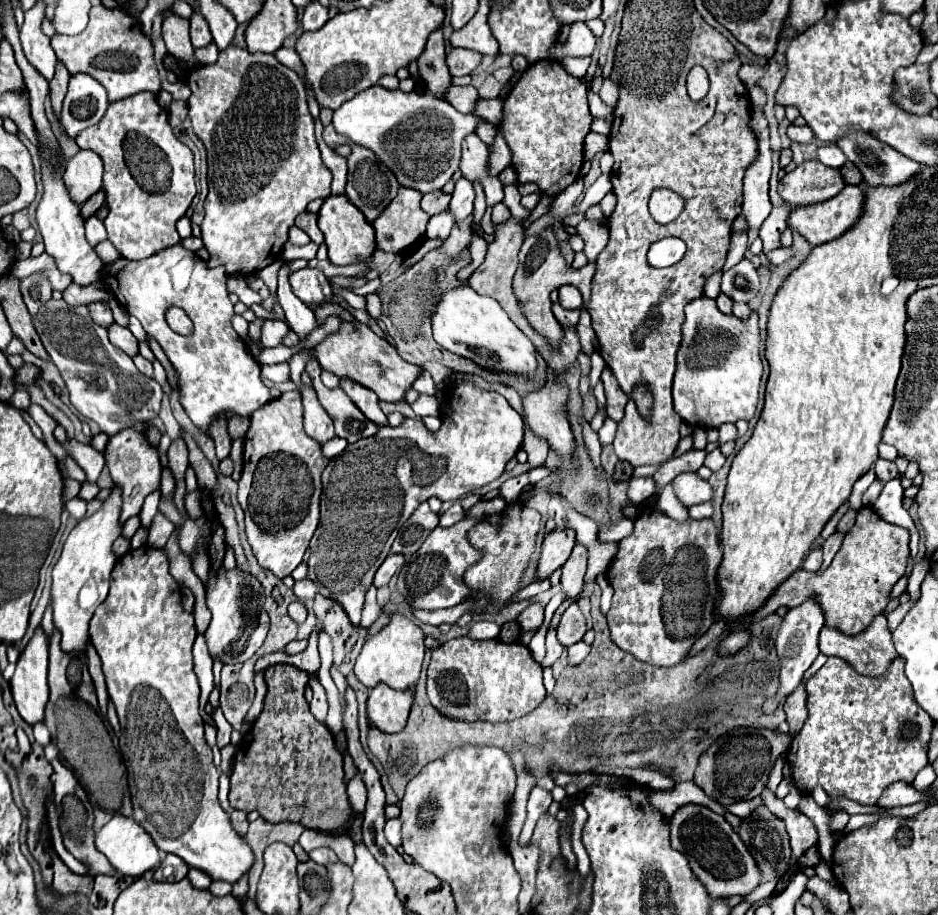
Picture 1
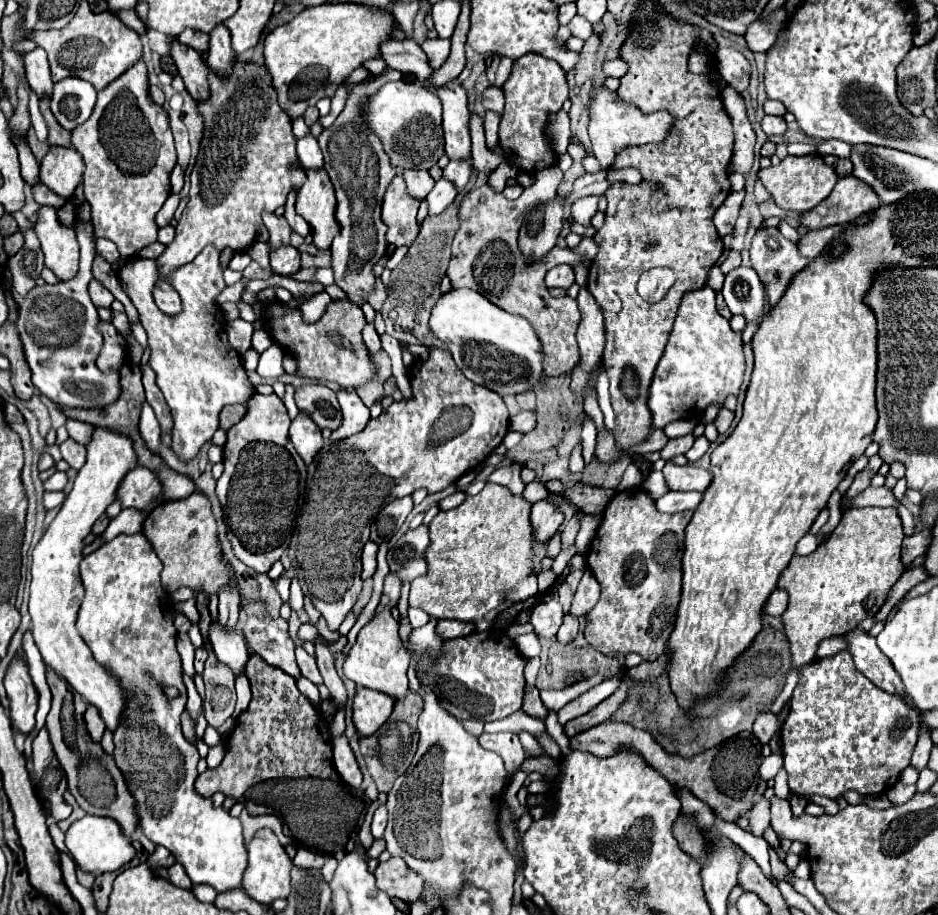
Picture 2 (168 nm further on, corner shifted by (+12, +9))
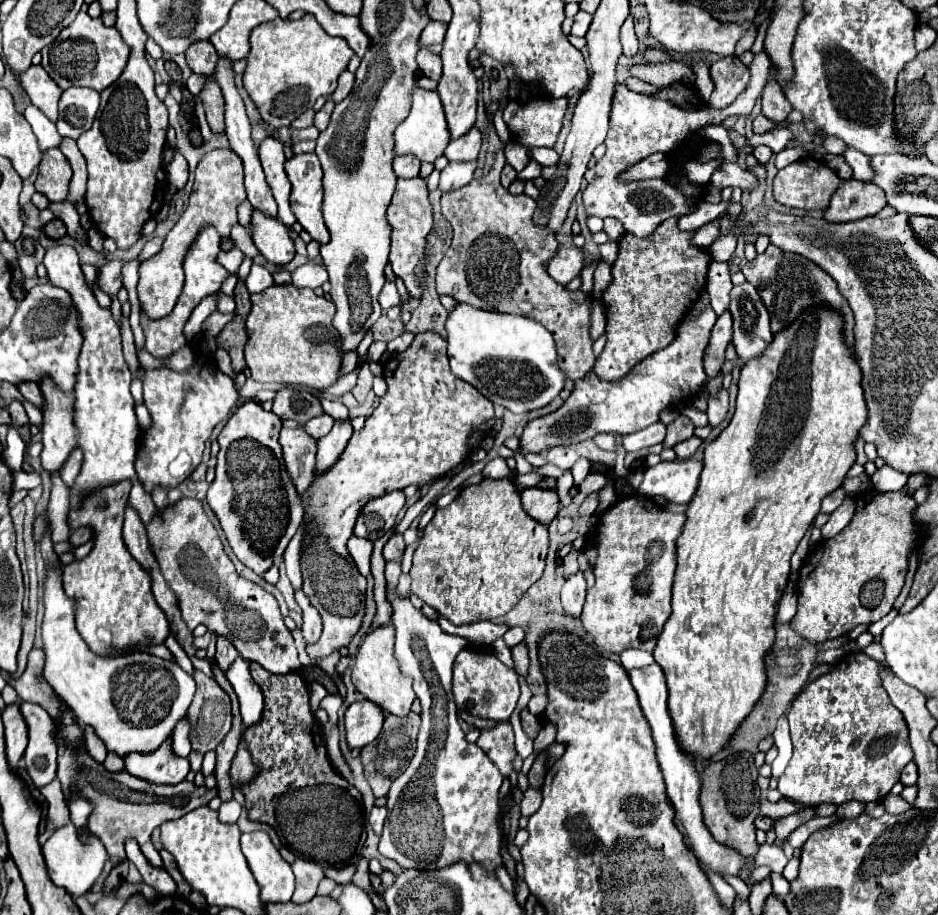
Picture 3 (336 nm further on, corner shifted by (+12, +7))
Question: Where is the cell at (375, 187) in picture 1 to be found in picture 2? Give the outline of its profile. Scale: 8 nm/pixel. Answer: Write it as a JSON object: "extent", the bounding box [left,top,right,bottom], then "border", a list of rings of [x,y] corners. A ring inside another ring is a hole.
{"extent":[318,68,402,304],"border":[[[386,68],[374,82],[366,86],[356,86],[346,102],[346,108],[336,118],[332,128],[326,128],[318,138],[322,154],[324,154],[324,170],[328,172],[336,190],[336,198],[338,198],[336,220],[342,228],[330,248],[332,270],[334,270],[336,284],[348,294],[348,300],[354,304],[360,304],[372,292],[374,280],[376,280],[372,274],[372,266],[386,252],[386,240],[384,240],[386,226],[380,220],[380,206],[382,206],[382,198],[388,184],[396,176],[396,170],[390,166],[390,160],[380,140],[366,128],[360,104],[362,100],[378,92],[382,84],[390,80],[400,80],[400,78],[402,74],[398,70]]]}

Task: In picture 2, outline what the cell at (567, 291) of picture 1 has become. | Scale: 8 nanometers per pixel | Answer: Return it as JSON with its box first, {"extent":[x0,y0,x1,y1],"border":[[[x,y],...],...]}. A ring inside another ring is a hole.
{"extent":[546,264,574,290],"border":[[[568,264],[554,266],[546,274],[546,286],[548,288],[564,288],[564,290],[568,290],[572,284],[574,284],[574,270]]]}

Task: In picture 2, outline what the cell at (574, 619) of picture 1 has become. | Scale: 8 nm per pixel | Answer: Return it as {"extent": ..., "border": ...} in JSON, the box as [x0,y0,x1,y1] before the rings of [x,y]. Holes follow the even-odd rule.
{"extent":[530,600,564,638],"border":[[[550,600],[546,604],[540,604],[536,610],[532,610],[530,624],[534,626],[534,632],[540,638],[554,638],[562,626],[564,616],[562,606],[558,602]]]}

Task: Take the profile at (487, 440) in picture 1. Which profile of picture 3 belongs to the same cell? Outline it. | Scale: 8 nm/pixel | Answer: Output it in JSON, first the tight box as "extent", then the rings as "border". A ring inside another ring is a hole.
{"extent":[302,332,494,660],"border":[[[422,332],[416,334],[414,342],[398,354],[390,354],[384,362],[384,380],[388,384],[386,394],[380,398],[380,404],[372,412],[372,416],[366,420],[364,428],[356,434],[352,434],[346,450],[338,458],[338,462],[322,476],[314,480],[310,486],[310,504],[306,512],[306,538],[302,542],[302,574],[304,574],[304,586],[302,590],[312,600],[312,604],[318,608],[322,616],[322,636],[318,642],[308,644],[306,652],[312,660],[320,660],[330,656],[332,652],[338,652],[340,648],[348,648],[352,642],[352,636],[360,630],[364,612],[366,612],[366,578],[358,572],[354,566],[354,560],[350,558],[346,550],[346,540],[352,536],[354,522],[360,514],[360,508],[376,496],[382,496],[386,492],[404,490],[410,484],[424,486],[426,482],[442,476],[456,464],[460,464],[468,456],[466,440],[472,428],[480,426],[482,422],[490,420],[494,416],[492,402],[478,394],[474,386],[468,382],[462,382],[448,366],[446,356],[446,340],[434,332]]]}

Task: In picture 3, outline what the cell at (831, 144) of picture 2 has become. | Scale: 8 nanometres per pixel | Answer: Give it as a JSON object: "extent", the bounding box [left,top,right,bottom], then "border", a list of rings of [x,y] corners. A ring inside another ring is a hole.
{"extent":[844,148,876,182],"border":[[[846,148],[844,158],[846,158],[846,162],[850,162],[856,180],[860,180],[860,182],[872,182],[874,180],[876,170],[872,168],[872,162],[870,162],[870,158],[866,154],[862,154],[862,152],[854,150],[854,148]]]}

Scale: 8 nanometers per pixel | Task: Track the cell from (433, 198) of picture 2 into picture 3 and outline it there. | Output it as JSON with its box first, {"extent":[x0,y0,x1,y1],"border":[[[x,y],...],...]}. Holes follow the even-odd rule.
{"extent":[440,160,478,192],"border":[[[474,160],[474,162],[450,162],[442,170],[440,190],[448,192],[448,190],[458,190],[460,186],[466,186],[472,180],[476,168],[478,168],[478,160]]]}

